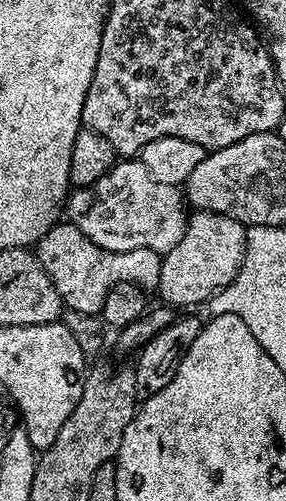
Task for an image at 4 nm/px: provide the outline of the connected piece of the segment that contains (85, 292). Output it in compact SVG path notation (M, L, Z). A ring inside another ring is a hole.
M60 221L48 229L38 241L37 254L45 273L63 298L64 308L71 310L72 307L79 315L98 316L105 305L105 297L109 297L109 293L119 283L154 284L163 264L160 252L153 249L101 249L70 221Z

